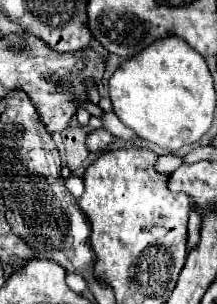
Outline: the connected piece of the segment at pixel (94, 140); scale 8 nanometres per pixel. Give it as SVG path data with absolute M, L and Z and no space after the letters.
M97 129L97 131L89 133L89 137L87 137L87 145L89 145L91 153L105 151L113 141L115 141L115 137L107 129Z

